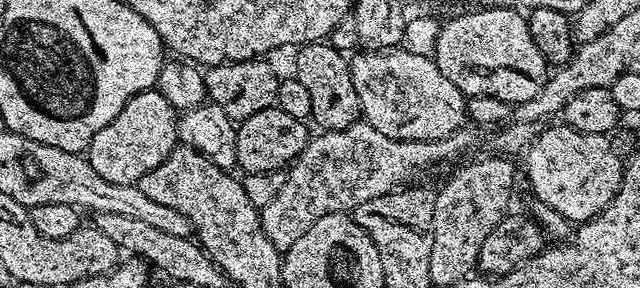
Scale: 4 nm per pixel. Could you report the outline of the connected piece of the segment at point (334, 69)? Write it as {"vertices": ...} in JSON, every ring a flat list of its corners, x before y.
{"vertices":[[328,41,304,43,294,52,294,78,309,89,309,102,313,104,311,119,323,131,343,130,360,118,357,89,353,89,351,64,348,56]]}

